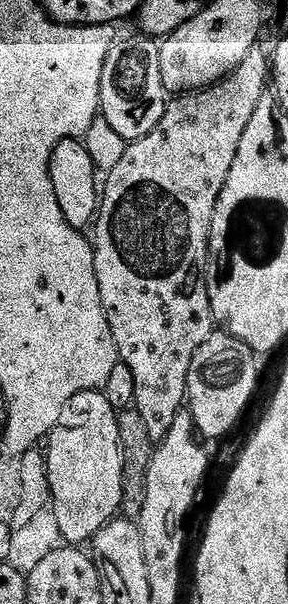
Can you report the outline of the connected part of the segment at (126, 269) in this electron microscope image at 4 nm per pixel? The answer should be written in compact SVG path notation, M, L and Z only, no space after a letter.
M261 45L251 48L249 55L243 58L241 64L229 75L213 86L204 90L194 91L190 94L178 94L165 108L165 115L156 124L150 135L137 139L128 144L123 153L123 161L115 165L103 179L103 194L99 199L99 214L95 220L97 236L92 236L93 256L95 257L95 277L99 281L99 297L103 301L103 309L107 321L111 325L111 333L115 337L115 345L120 362L125 363L131 369L135 381L135 401L133 404L145 423L149 437L155 443L165 440L171 426L175 423L175 417L183 409L187 388L189 386L189 370L195 353L215 334L213 322L213 310L211 309L211 297L209 296L209 281L211 278L211 256L209 253L209 234L211 233L211 221L215 213L215 205L219 201L219 193L227 181L227 173L231 173L231 165L235 161L235 153L239 153L239 141L243 141L243 129L251 122L255 113L255 105L259 105L261 98L267 94L267 88L271 83L271 55Z

